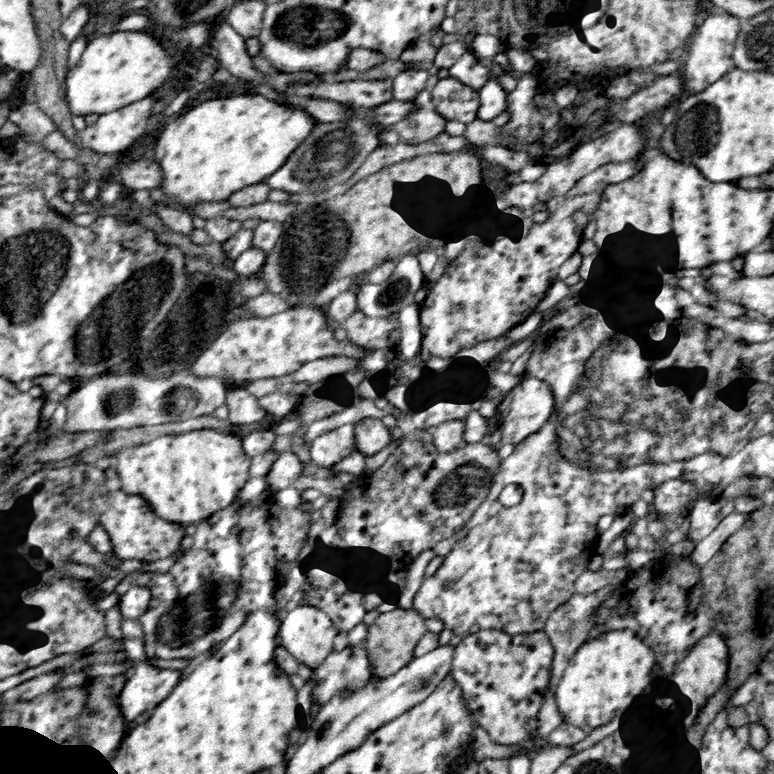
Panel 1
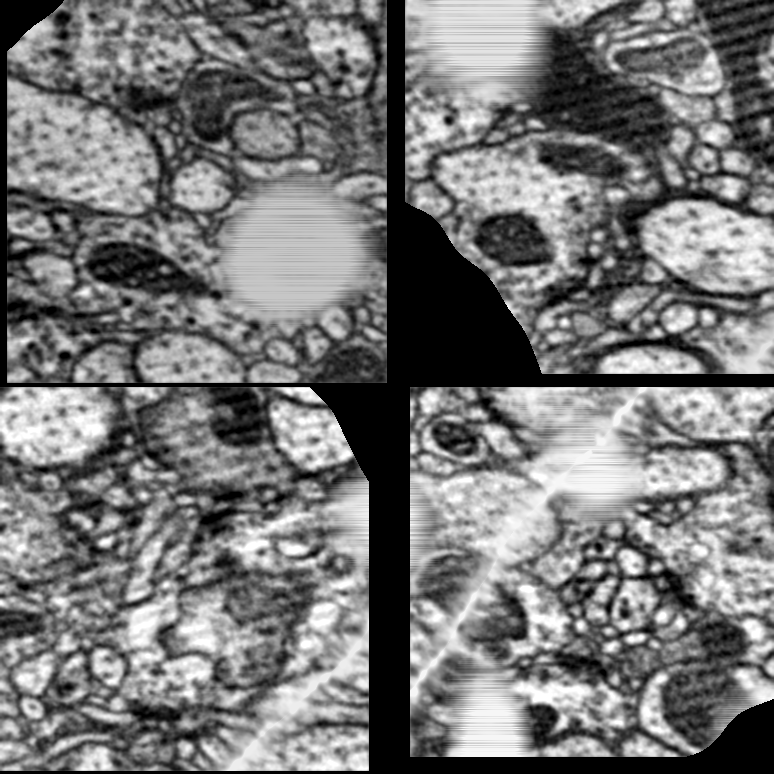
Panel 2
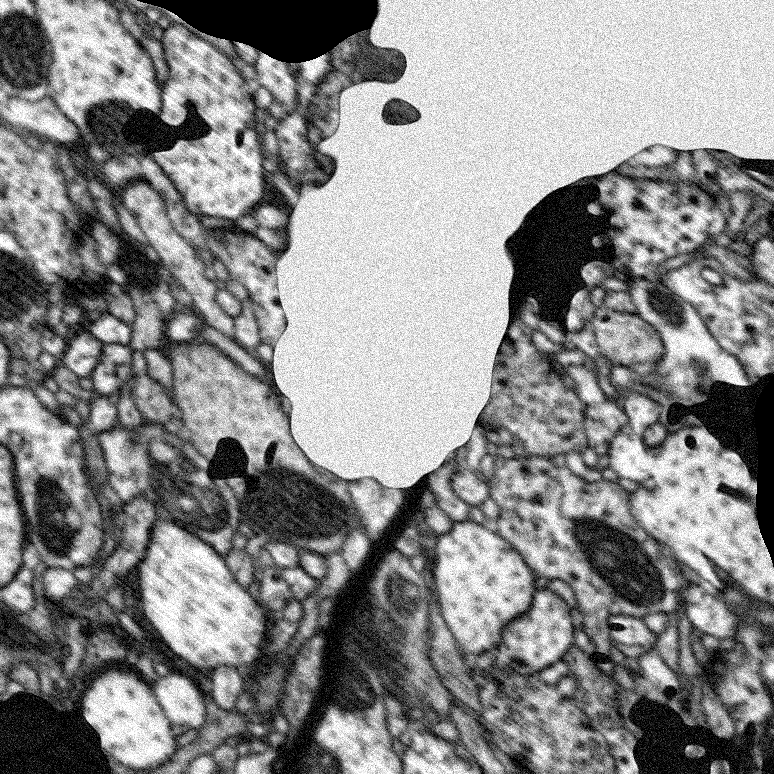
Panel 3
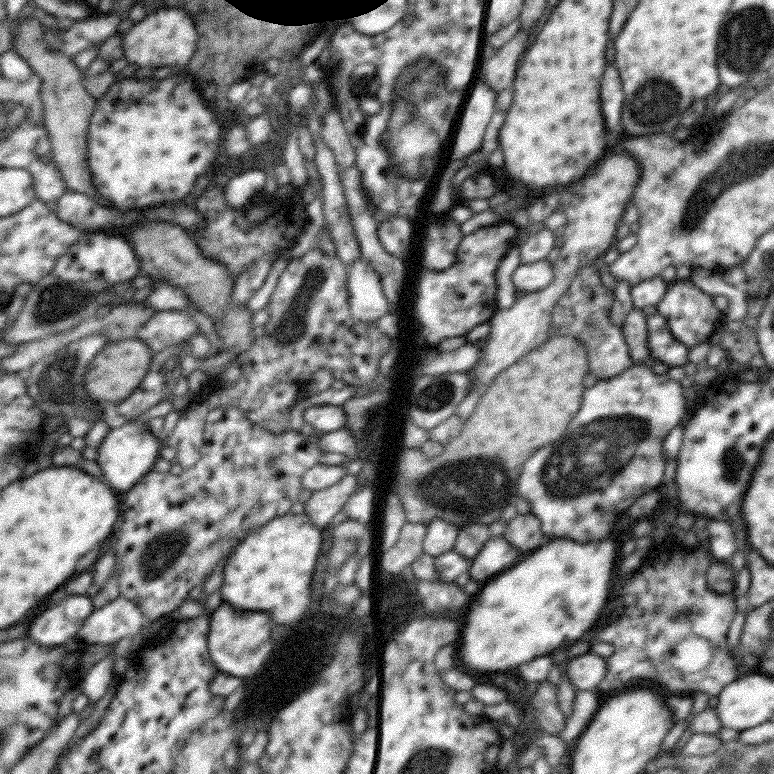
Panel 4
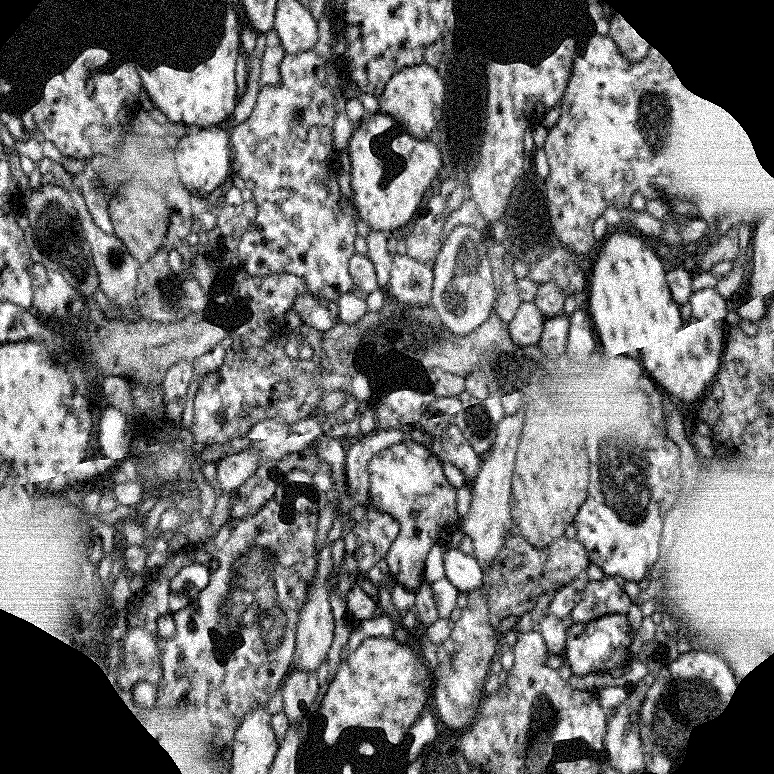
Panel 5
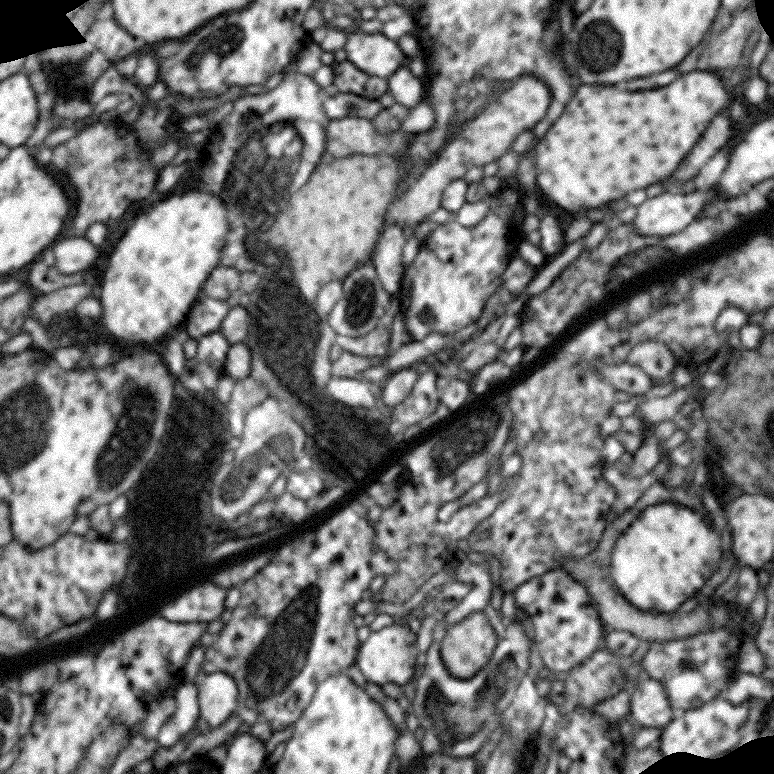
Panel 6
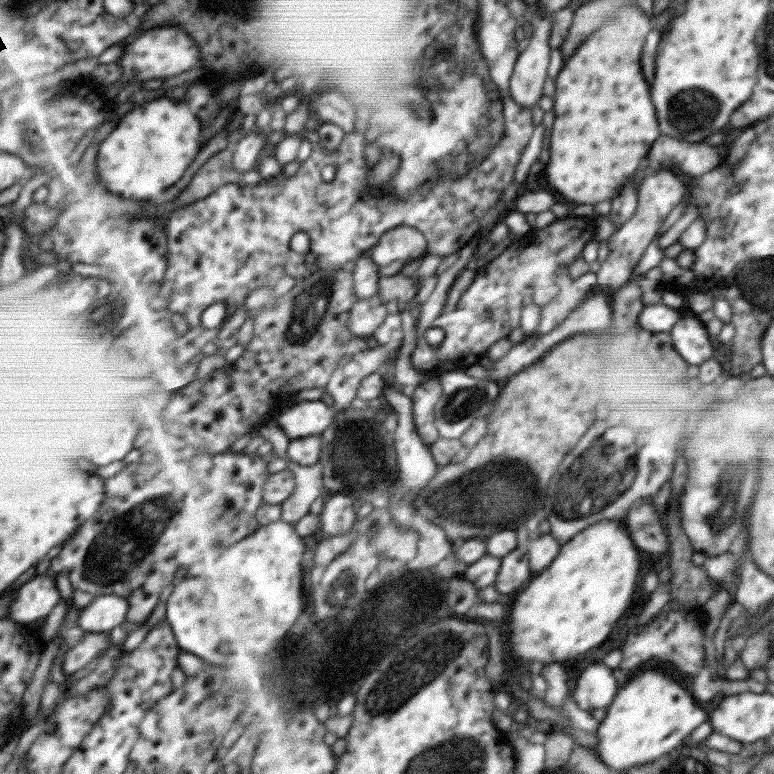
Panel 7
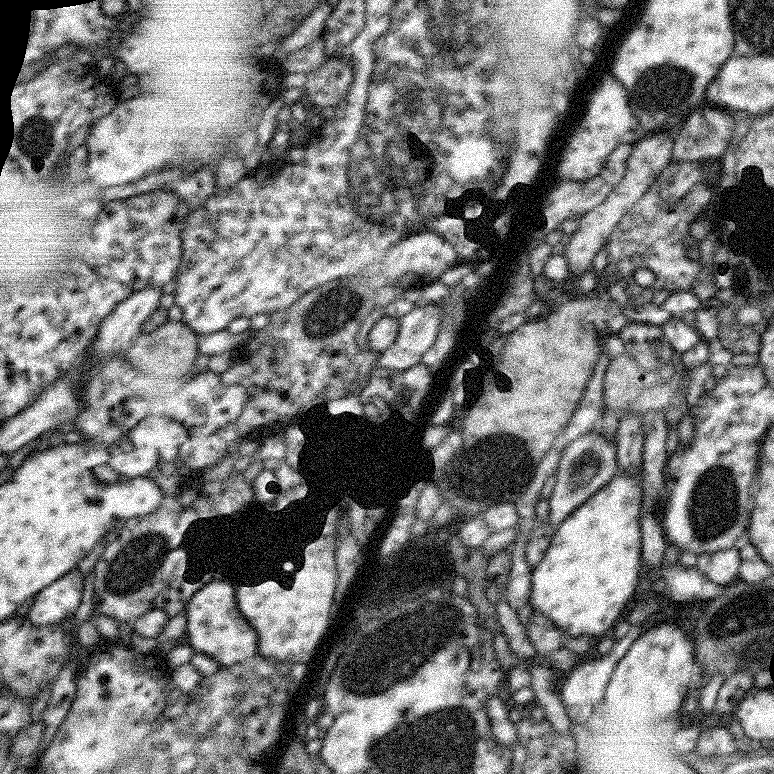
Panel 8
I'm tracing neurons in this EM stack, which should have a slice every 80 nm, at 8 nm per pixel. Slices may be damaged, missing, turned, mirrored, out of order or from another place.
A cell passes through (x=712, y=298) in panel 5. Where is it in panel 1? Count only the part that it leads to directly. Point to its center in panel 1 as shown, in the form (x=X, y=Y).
(x=114, y=133)

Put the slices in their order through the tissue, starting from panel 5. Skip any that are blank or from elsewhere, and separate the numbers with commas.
5, 4, 2, 6, 7, 3, 1, 8

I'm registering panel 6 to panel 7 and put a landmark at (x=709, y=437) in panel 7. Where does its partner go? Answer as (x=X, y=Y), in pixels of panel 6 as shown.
(x=270, y=54)

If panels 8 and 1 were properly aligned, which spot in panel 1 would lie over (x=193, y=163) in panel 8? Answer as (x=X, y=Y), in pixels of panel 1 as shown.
(x=588, y=622)

